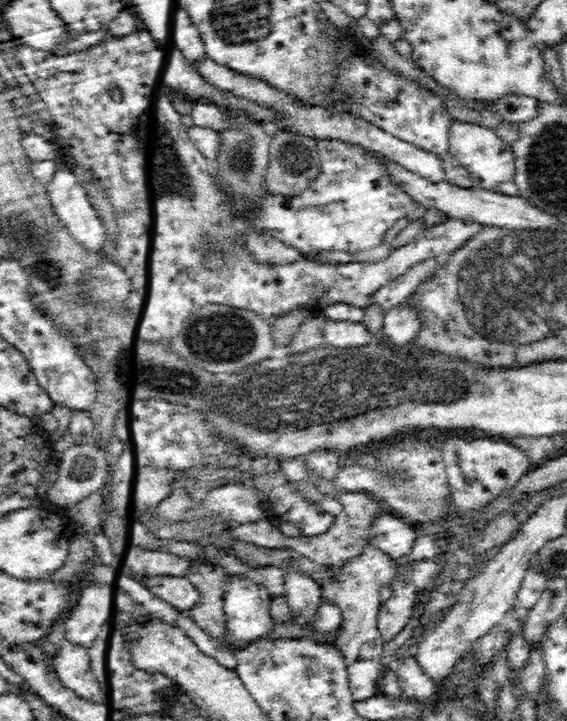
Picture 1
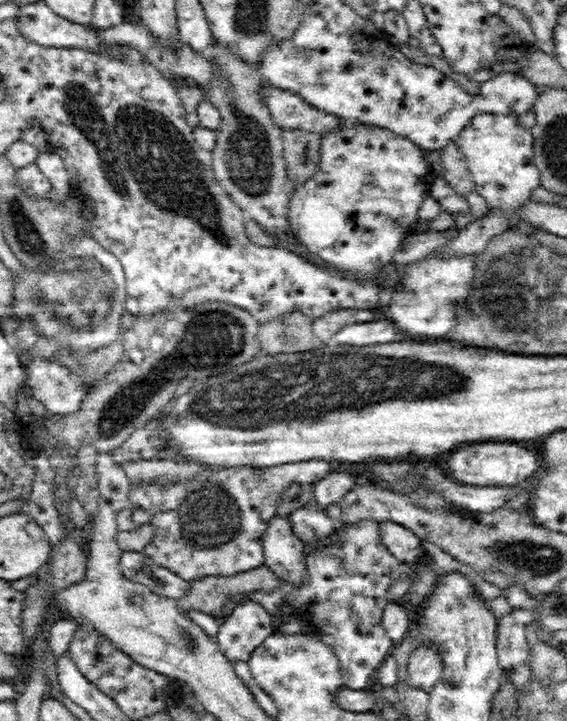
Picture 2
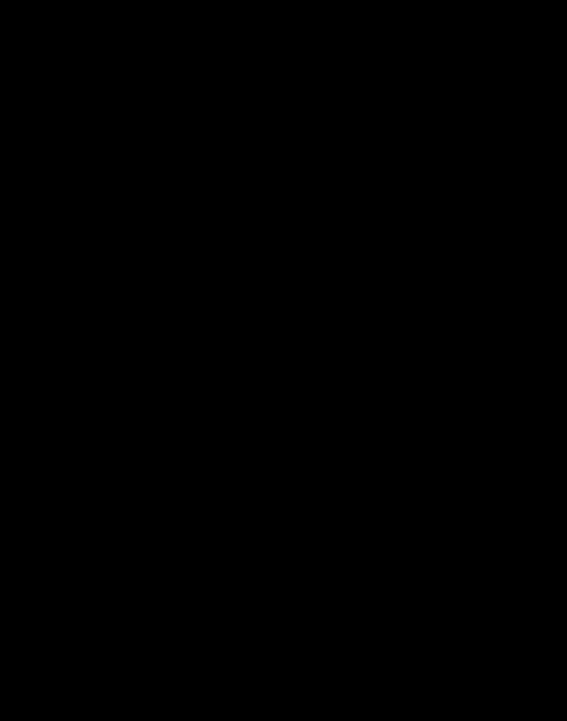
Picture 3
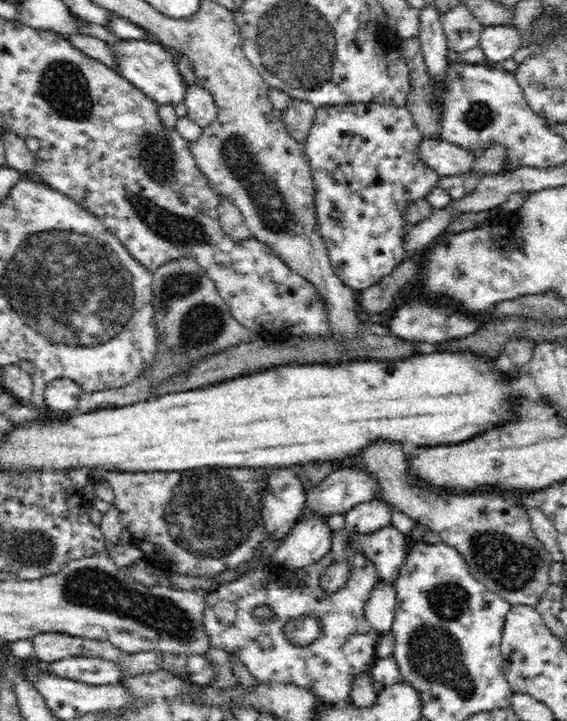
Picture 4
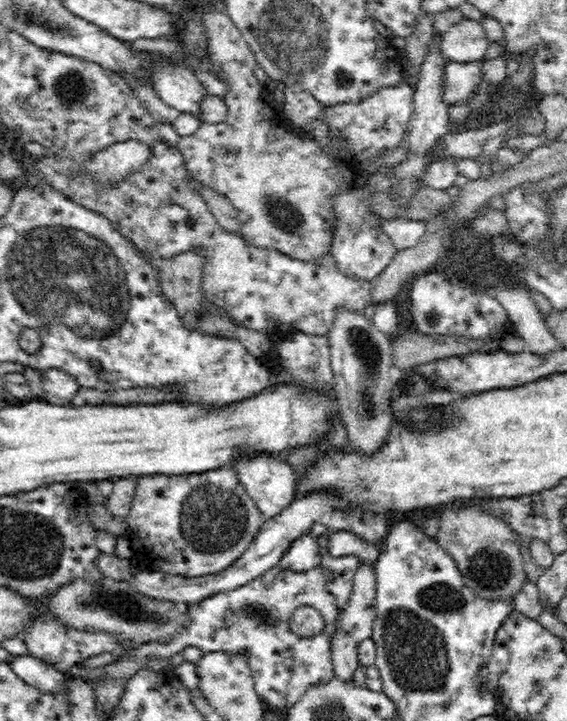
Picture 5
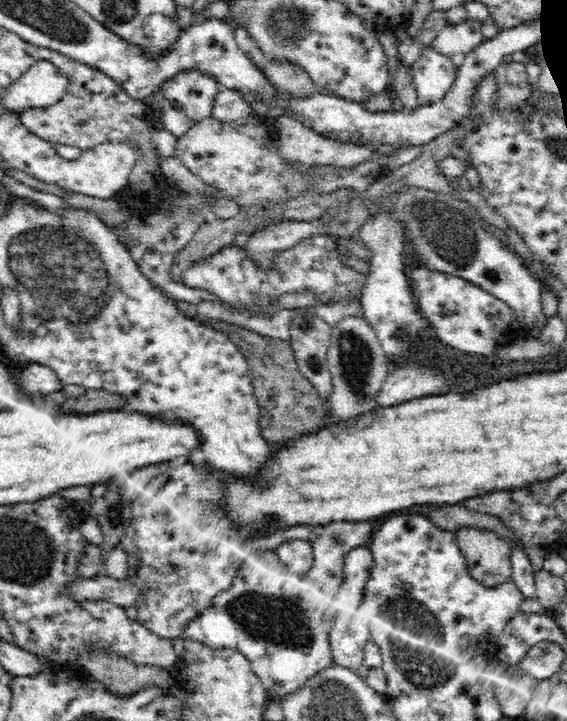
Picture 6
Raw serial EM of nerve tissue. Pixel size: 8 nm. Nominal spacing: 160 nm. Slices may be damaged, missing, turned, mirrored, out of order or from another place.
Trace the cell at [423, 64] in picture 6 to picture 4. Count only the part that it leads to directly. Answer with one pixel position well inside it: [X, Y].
[482, 108]

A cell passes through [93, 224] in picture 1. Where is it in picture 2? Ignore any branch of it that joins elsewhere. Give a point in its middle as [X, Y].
[51, 164]

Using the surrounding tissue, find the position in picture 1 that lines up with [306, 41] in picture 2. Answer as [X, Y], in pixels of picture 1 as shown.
[292, 38]

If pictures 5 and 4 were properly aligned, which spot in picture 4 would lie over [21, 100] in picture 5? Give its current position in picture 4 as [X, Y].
[17, 96]

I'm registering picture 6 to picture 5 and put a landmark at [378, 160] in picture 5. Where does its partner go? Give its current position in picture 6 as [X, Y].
[373, 159]

